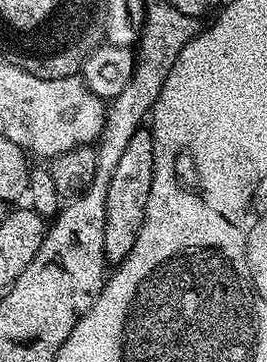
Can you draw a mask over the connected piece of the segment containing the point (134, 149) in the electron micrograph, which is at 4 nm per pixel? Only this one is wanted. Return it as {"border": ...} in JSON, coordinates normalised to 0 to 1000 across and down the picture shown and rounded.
{"border":[[[528,354],[502,365],[502,376],[487,376],[487,398],[472,398],[472,420],[457,420],[457,442],[442,442],[442,464],[427,470],[397,536],[390,704],[408,729],[464,724],[472,707],[487,707],[487,685],[502,685],[502,663],[517,663],[517,641],[547,597],[547,552],[562,530],[562,508],[577,508],[581,428],[566,356]]]}

